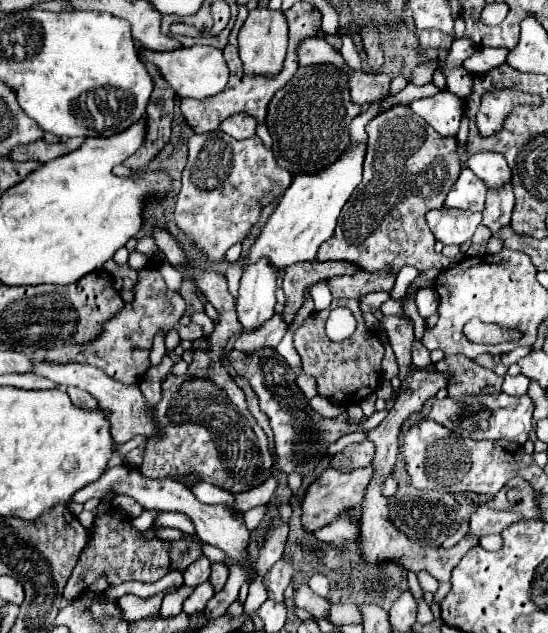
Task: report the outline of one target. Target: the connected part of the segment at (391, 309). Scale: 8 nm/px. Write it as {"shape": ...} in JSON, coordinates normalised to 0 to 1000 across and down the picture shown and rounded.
{"shape":[[[712,471],[695,483],[695,491],[701,499],[732,499],[735,488],[730,474]]]}

